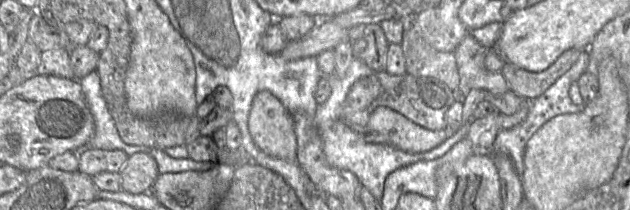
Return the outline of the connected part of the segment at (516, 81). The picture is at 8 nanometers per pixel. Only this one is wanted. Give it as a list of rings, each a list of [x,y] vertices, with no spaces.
[[[568,49],[546,70],[532,72],[512,63],[505,63],[501,73],[509,90],[522,98],[533,99],[546,91],[559,77],[565,74],[577,61],[582,51]]]

